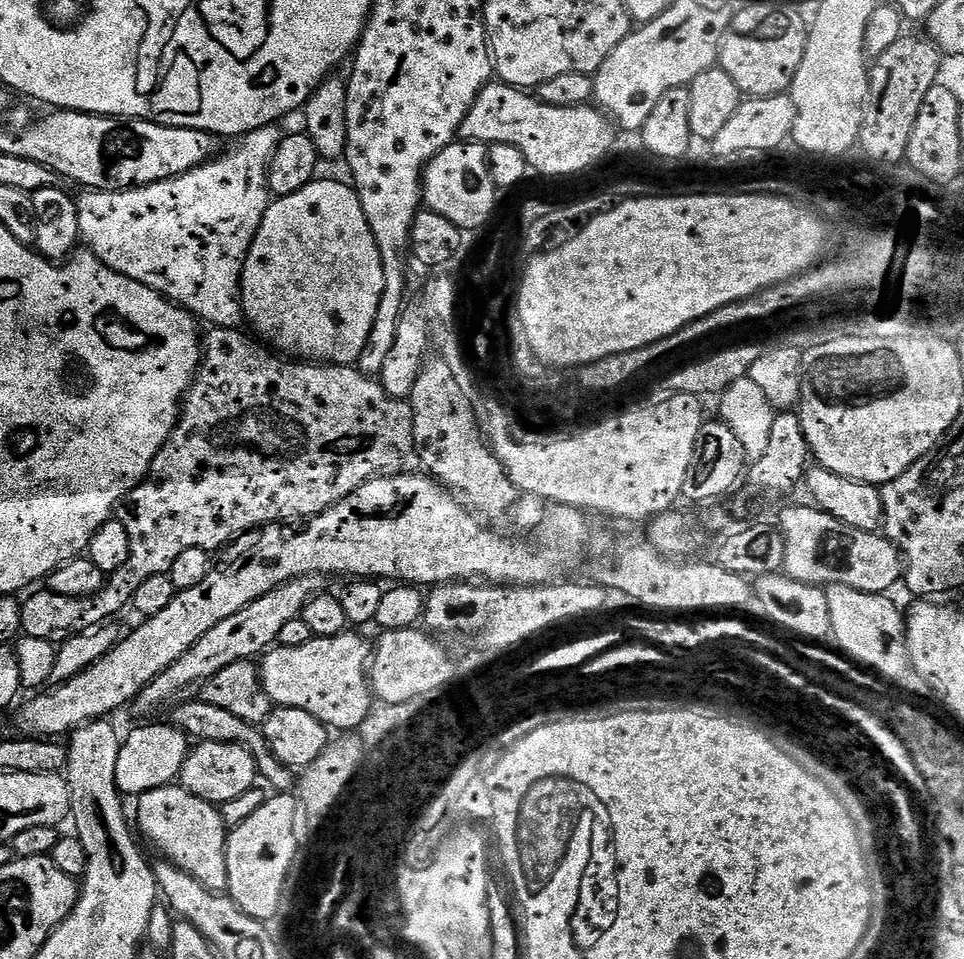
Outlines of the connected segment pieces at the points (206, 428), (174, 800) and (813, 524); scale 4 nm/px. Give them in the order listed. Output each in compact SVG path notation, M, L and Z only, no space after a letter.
M212 326L207 331L202 340L200 367L196 379L192 381L192 387L188 389L188 395L182 401L176 429L172 431L170 438L154 458L152 469L149 470L144 483L127 492L114 513L115 519L120 520L122 526L126 526L126 534L132 536L132 553L130 558L126 558L126 566L111 573L110 579L104 587L93 596L63 596L47 590L33 591L31 593L33 596L28 601L25 599L20 605L23 635L30 638L42 638L42 642L50 642L59 646L64 641L90 630L90 626L98 626L116 618L123 608L127 609L131 605L138 586L142 586L142 582L146 582L146 578L167 576L168 571L174 566L174 558L178 558L178 554L184 553L185 550L191 548L219 550L224 545L232 543L243 532L248 532L252 528L261 528L263 524L304 522L313 516L320 516L327 508L333 508L335 504L342 502L342 498L346 498L354 490L361 488L373 476L403 472L411 465L408 464L411 460L417 459L411 403L407 399L391 396L379 379L365 376L356 366L321 366L316 362L293 362L291 359L281 358L275 351L265 347L259 339L251 340L240 328Z
M179 786L143 792L135 804L134 824L139 835L144 835L164 855L161 857L167 863L177 864L183 872L198 878L198 882L202 882L202 886L212 892L227 893L226 846L230 829L224 823L223 811L217 805Z
M815 506L809 508L788 508L778 519L778 527L784 534L786 558L783 571L798 582L813 586L827 586L830 584L845 584L854 590L863 592L891 593L892 587L901 583L904 575L905 563L902 553L887 536L866 530L858 530L854 526L846 526L829 512L822 512Z

